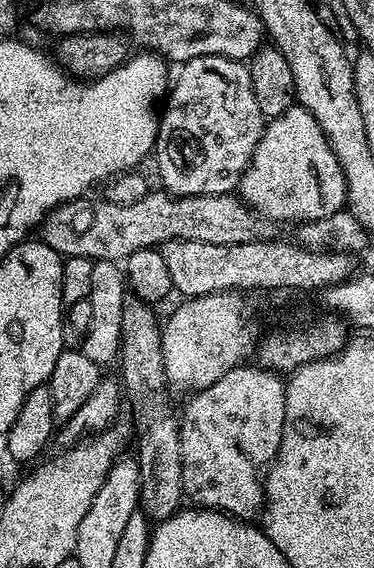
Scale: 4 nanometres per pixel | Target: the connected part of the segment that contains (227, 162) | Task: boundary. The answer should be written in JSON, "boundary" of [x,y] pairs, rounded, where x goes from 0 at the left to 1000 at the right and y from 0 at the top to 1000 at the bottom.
{"boundary":[[[543,99],[479,114],[473,127],[481,129],[473,134],[468,129],[425,206],[428,225],[417,232],[412,262],[417,296],[439,322],[430,324],[436,336],[463,345],[607,345],[628,340],[674,283],[711,217],[701,194],[690,194],[690,173],[679,173],[666,114],[591,99]]]}

